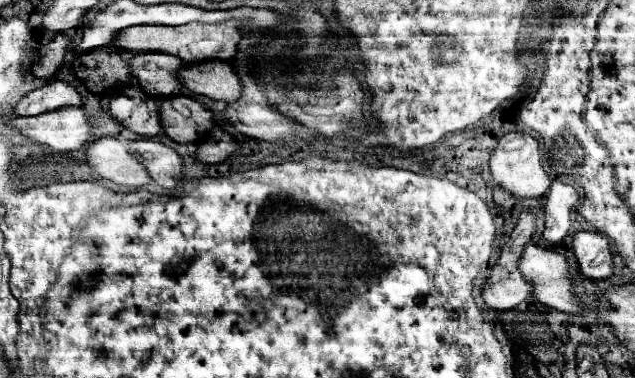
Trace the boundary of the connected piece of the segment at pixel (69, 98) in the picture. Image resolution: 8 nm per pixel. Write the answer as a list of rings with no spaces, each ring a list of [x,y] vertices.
[[[49,81],[41,89],[35,89],[17,105],[17,115],[39,115],[43,111],[53,111],[55,107],[65,105],[85,105],[85,97],[73,83],[67,81]]]

